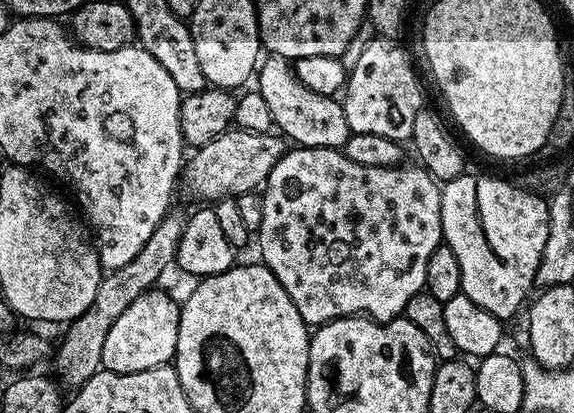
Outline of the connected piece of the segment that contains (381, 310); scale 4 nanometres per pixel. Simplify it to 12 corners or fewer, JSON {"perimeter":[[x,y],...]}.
{"perimeter":[[285,151],[260,258],[315,328],[391,322],[442,244],[423,166]]}

